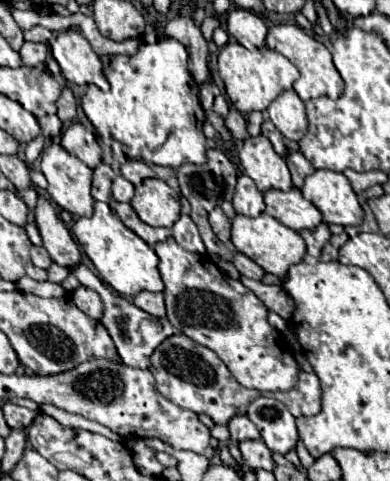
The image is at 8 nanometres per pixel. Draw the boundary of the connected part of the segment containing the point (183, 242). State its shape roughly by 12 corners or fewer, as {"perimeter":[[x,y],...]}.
{"perimeter":[[182,213],[174,239],[192,253],[206,253],[198,227]]}

